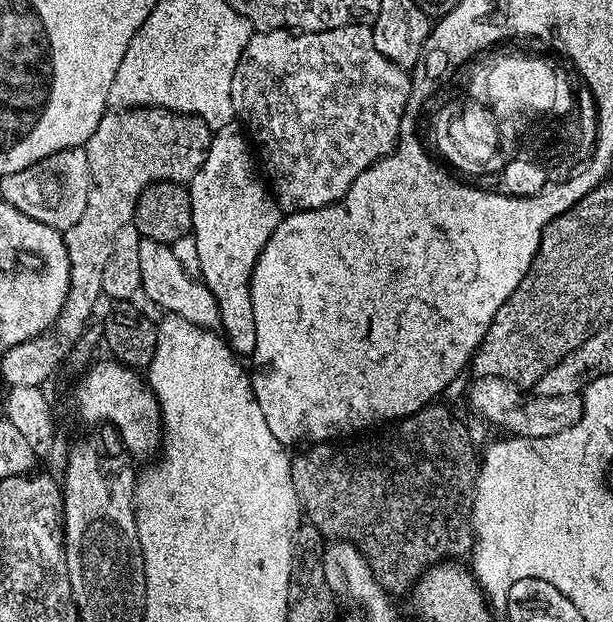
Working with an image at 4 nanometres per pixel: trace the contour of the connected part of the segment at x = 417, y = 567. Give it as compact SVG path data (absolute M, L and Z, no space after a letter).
M431 404L425 406L423 410L418 410L415 414L410 414L391 425L383 434L378 434L375 438L362 436L357 440L346 440L341 444L331 444L330 442L319 442L311 445L303 454L294 454L290 460L290 475L292 476L292 488L296 488L298 502L302 505L305 517L308 522L315 525L320 530L326 540L341 540L350 542L358 547L360 553L368 560L376 580L391 595L397 596L409 591L418 583L422 573L435 566L438 562L461 559L461 554L469 555L474 548L474 520L472 518L472 508L474 507L474 489L478 479L478 467L480 465L479 455L474 455L476 444L470 439L469 425L461 422L452 411L446 406Z

